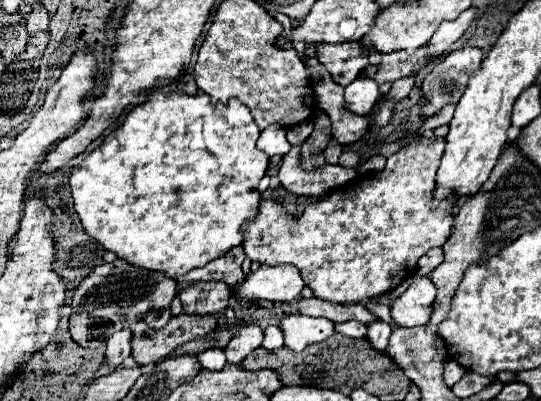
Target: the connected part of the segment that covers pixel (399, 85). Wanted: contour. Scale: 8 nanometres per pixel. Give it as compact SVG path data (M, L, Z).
M406 76L406 78L402 78L402 80L392 82L392 88L390 88L390 92L386 94L386 100L394 100L394 102L404 100L404 98L410 94L412 86L414 86L414 76L412 76L412 78Z

